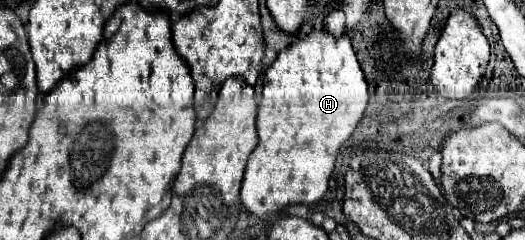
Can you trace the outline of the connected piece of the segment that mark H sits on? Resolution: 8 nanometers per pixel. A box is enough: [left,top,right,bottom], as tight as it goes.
[241,31,369,221]

